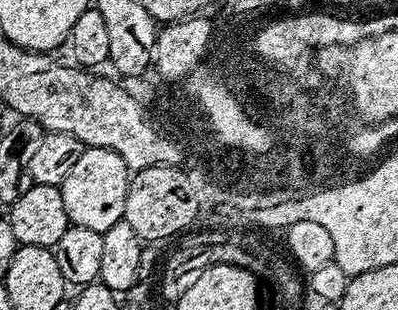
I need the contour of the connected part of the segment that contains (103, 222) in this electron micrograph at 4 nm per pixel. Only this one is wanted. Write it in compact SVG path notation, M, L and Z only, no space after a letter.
M84 148L81 159L77 159L61 186L68 222L98 233L109 231L113 223L123 220L128 180L129 170L121 155L112 149Z

